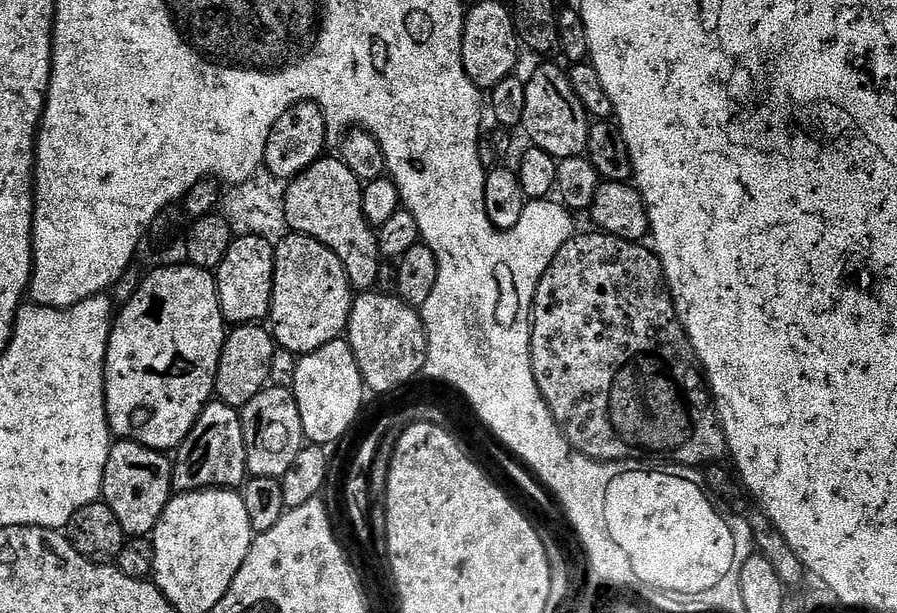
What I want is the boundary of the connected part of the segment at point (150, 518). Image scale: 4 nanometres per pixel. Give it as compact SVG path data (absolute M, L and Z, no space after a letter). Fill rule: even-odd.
M120 438L113 443L106 462L102 500L110 506L110 510L114 510L122 530L129 537L144 538L155 530L174 495L172 466L173 461L165 453L156 452L133 440Z

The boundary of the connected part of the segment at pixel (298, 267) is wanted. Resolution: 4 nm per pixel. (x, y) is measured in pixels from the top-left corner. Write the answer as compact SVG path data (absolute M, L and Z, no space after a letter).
M288 234L284 244L277 243L276 273L272 279L272 311L270 331L279 347L295 354L307 354L326 346L332 340L341 339L347 329L348 316L352 312L354 289L348 282L344 263L314 237L303 234Z

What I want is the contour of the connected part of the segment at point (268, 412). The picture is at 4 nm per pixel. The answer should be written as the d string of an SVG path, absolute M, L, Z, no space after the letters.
M291 387L265 388L244 405L240 412L240 421L244 423L249 473L252 476L283 478L290 466L294 466L298 454L306 447L302 414L298 410L298 402L292 395Z

